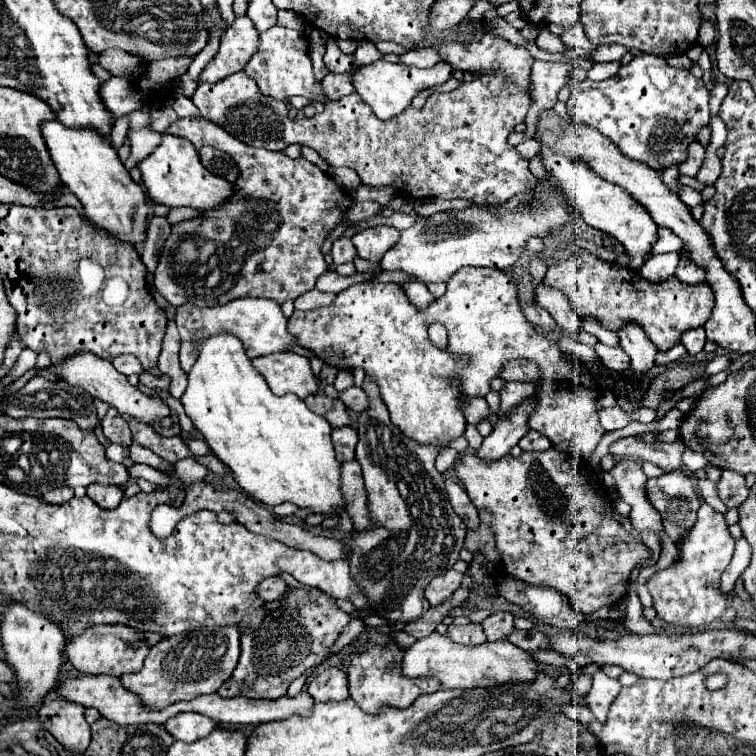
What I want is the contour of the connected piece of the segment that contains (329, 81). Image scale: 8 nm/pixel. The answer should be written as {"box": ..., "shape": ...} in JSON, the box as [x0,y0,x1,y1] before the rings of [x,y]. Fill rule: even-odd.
{"box":[321,73,353,101],"shape":[[[327,73],[325,79],[321,81],[321,87],[327,95],[329,101],[335,101],[335,99],[341,99],[349,93],[353,93],[353,85],[351,85],[351,73]]]}

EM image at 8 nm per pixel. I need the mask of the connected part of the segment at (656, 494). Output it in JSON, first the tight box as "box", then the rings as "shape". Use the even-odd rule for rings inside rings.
{"box":[647,471,701,545],"shape":[[[671,471],[647,481],[647,497],[663,517],[665,533],[675,545],[683,541],[683,535],[697,521],[697,509],[701,499],[697,495],[695,481],[681,471]]]}

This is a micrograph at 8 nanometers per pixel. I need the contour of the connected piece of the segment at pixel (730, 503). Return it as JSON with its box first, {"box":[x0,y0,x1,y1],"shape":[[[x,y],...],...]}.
{"box":[717,469,749,507],"shape":[[[725,469],[721,479],[719,479],[719,483],[717,483],[717,493],[719,493],[719,499],[727,507],[737,507],[747,499],[749,489],[747,489],[745,477],[741,473]]]}

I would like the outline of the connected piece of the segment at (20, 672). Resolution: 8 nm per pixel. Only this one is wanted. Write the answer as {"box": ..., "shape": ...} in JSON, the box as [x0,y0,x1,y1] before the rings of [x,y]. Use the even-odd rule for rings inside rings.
{"box":[1,601,65,707],"shape":[[[5,601],[1,639],[3,639],[7,663],[15,669],[15,675],[17,675],[17,687],[19,687],[17,705],[19,707],[39,705],[43,697],[55,687],[59,667],[63,663],[61,647],[65,645],[65,637],[63,637],[61,627],[47,621],[43,615],[29,611],[21,603]]]}

